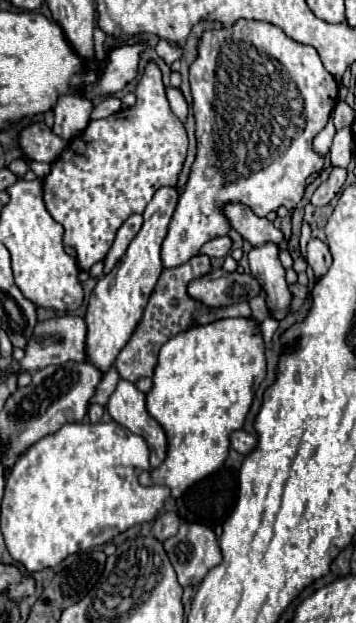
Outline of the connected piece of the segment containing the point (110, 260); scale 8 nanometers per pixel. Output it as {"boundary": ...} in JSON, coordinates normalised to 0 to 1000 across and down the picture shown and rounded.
{"boundary":[[[376,342],[376,345],[365,345],[365,348],[348,355],[348,361],[331,368],[326,384],[320,384],[320,390],[315,390],[315,400],[303,403],[303,413],[292,416],[292,425],[298,425],[298,429],[292,429],[292,438],[303,438],[303,435],[326,425],[326,419],[354,406],[365,387],[371,387],[376,377],[393,371],[393,361],[399,361],[399,345],[393,345],[393,342]]]}

